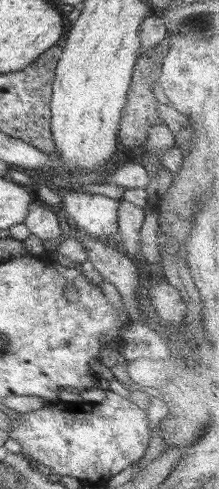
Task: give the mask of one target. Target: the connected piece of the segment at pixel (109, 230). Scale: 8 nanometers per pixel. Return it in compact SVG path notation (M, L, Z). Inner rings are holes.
M62 188L58 192L66 207L62 215L78 229L103 240L119 231L119 200L102 194L89 194L76 188Z

